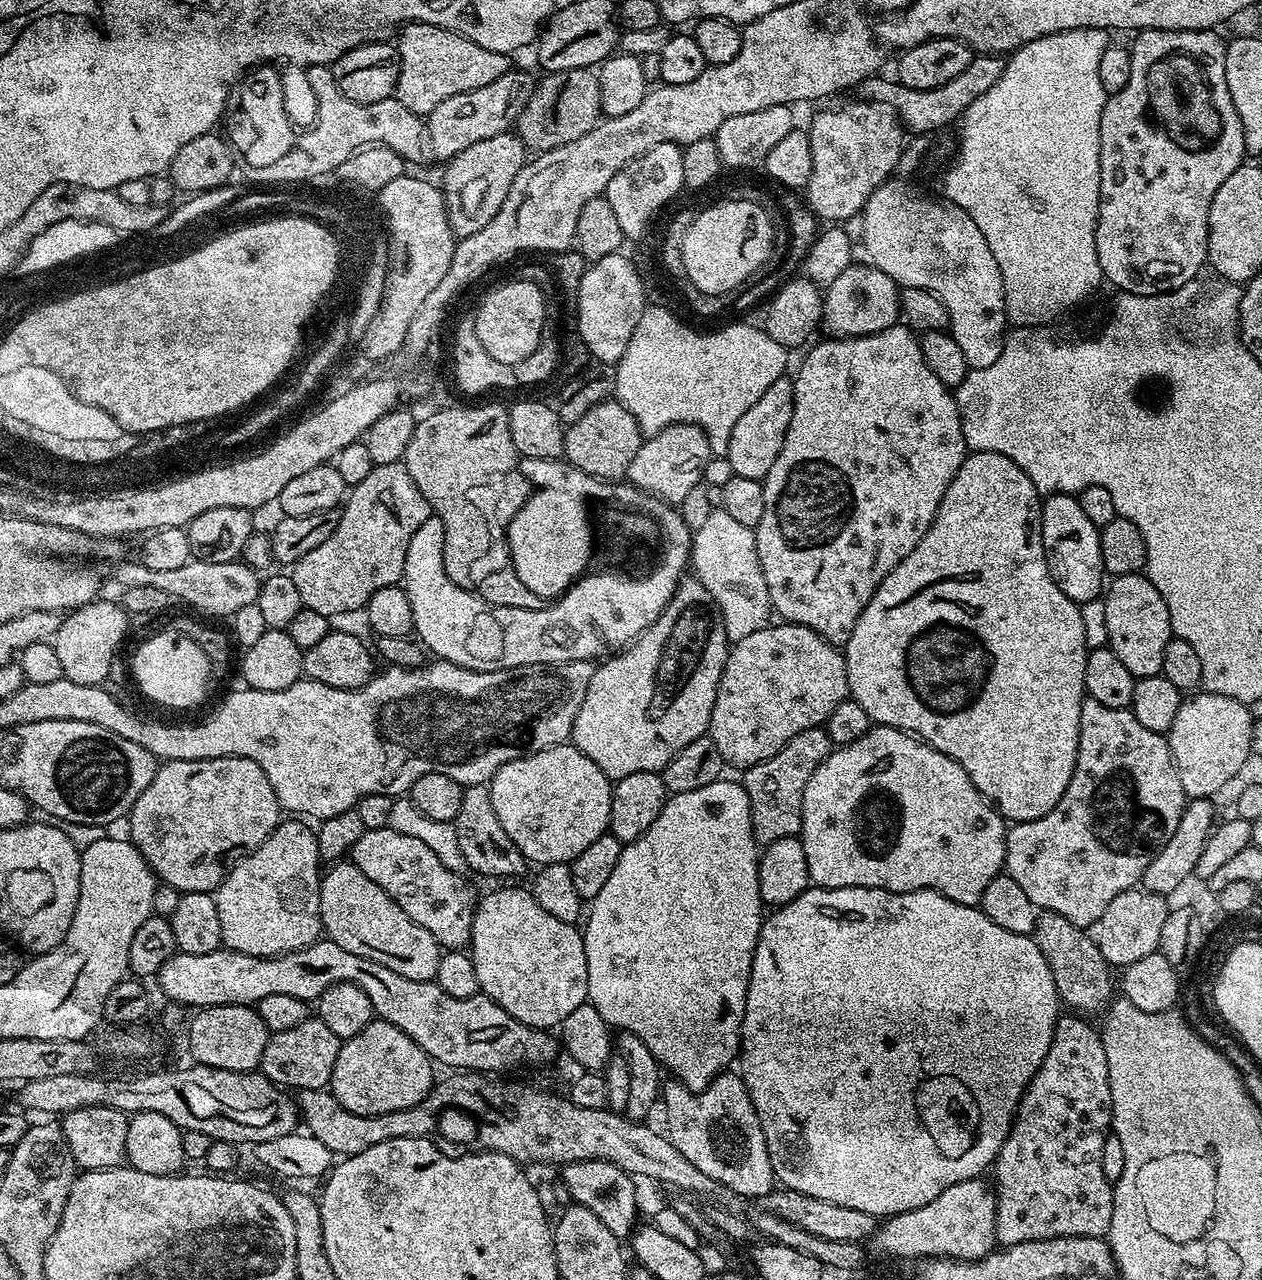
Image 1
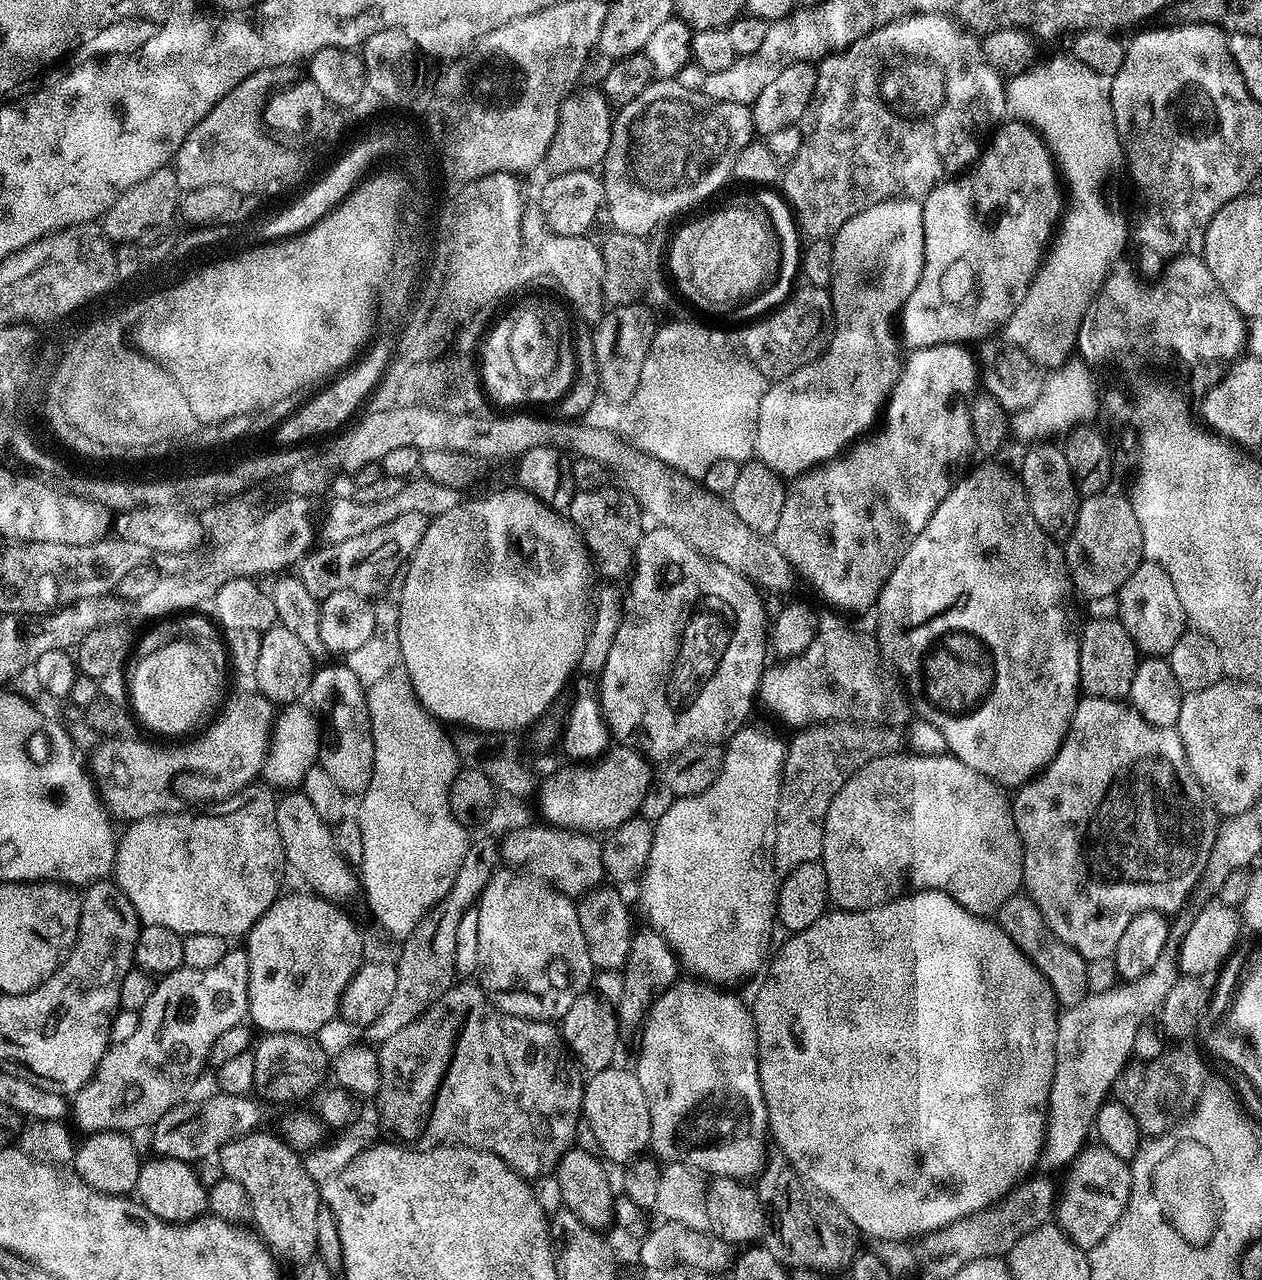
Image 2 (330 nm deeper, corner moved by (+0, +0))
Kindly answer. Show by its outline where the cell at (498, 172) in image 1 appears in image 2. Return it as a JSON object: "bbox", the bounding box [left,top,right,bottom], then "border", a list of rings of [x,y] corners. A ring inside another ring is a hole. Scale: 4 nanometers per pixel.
{"bbox":[546,86,613,172],"border":[[[584,86],[570,93],[562,102],[556,133],[548,147],[546,160],[549,165],[552,163],[551,171],[590,172],[599,169],[610,146],[613,119],[610,101],[599,87]]]}

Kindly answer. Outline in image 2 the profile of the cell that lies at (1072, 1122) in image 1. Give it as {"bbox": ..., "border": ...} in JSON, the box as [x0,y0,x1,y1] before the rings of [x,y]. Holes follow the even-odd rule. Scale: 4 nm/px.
{"bbox":[1054,1146,1132,1250],"border":[[[1088,1146],[1072,1161],[1069,1172],[1056,1201],[1054,1220],[1080,1249],[1091,1250],[1114,1230],[1128,1209],[1132,1169],[1129,1161],[1118,1158],[1118,1154],[1110,1154],[1110,1150],[1099,1146]]]}

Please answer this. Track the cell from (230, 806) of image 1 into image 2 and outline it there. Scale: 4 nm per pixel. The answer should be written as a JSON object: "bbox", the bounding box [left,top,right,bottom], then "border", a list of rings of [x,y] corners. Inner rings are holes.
{"bbox":[114,782,286,938],"border":[[[253,782],[247,788],[234,793],[228,800],[215,805],[214,810],[172,812],[169,816],[151,816],[150,818],[131,821],[125,827],[128,829],[119,833],[116,842],[114,882],[122,890],[122,894],[130,902],[130,906],[136,911],[136,916],[140,919],[141,925],[166,926],[166,930],[174,930],[182,937],[190,934],[218,934],[225,938],[233,938],[232,936],[247,937],[248,931],[271,910],[272,904],[278,900],[282,892],[280,890],[280,875],[286,872],[286,861],[282,850],[282,838],[278,838],[276,802],[277,797],[271,787],[260,782]]]}

